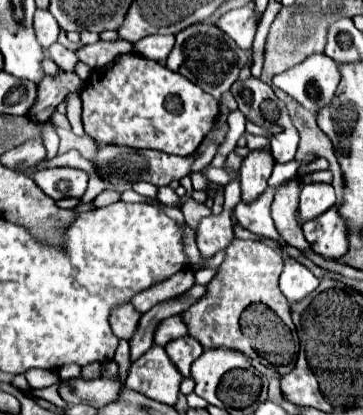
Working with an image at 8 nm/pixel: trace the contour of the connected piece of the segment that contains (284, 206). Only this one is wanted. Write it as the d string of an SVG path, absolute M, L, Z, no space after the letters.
M286 181L274 195L272 217L276 229L282 233L284 241L296 249L310 249L308 241L302 235L302 225L296 219L300 203L300 181Z

